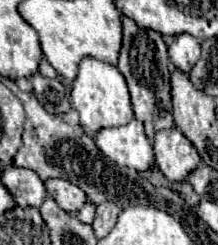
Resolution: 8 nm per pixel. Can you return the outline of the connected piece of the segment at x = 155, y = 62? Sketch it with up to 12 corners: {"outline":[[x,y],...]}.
{"outline":[[123,22],[117,68],[147,138],[173,124],[159,32]]}

